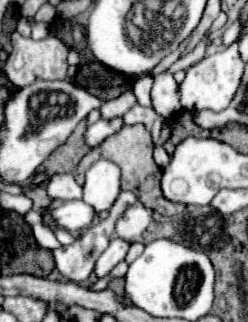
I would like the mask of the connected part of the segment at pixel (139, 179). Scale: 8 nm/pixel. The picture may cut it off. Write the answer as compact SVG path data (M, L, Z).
M141 123L131 125L131 127L123 125L115 135L107 137L101 145L93 147L93 149L81 159L81 163L77 165L77 171L73 171L77 183L83 185L83 181L85 181L85 171L87 171L97 159L109 159L109 161L117 163L117 165L121 167L121 189L123 189L123 191L133 191L133 193L137 195L137 199L139 199L145 207L149 207L149 209L153 209L153 211L157 211L157 213L161 213L161 215L177 215L177 213L181 213L181 211L185 209L185 205L173 203L173 201L169 201L169 199L165 199L165 197L161 195L161 167L157 167L157 163L153 161L153 141L151 141L149 131L147 131Z

